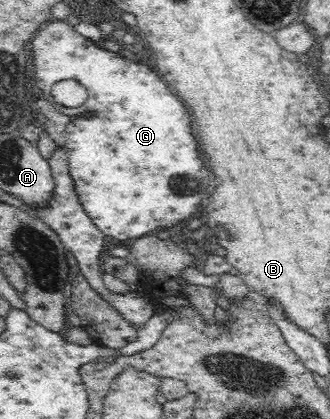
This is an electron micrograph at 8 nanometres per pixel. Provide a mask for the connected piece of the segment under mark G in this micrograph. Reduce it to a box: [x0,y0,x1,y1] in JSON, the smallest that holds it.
[31,21,202,240]

